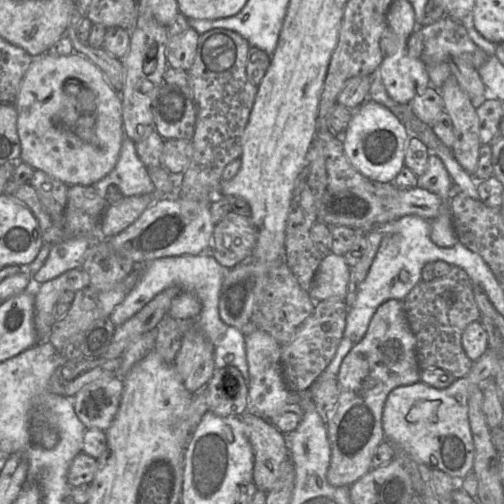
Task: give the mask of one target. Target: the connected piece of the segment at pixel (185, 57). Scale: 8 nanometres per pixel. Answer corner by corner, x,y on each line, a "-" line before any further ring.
189,26
183,33
170,37
166,50
168,65
188,71
196,56
199,36
198,32

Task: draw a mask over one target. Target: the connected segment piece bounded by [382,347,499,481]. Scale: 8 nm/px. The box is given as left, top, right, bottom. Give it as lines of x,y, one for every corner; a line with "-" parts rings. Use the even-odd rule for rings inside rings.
488,349
474,361
467,375
455,379
447,388
437,389
418,381
390,391
382,413
385,440
410,453
431,469
441,470
456,481
473,470
475,447
468,418
470,386
494,379
499,355

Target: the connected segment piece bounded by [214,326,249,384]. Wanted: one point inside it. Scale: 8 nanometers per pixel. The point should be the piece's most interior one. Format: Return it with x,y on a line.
230,350

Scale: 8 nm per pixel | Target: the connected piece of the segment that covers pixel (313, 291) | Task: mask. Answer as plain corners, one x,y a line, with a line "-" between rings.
332,252
325,255
315,273
309,291
315,302
332,297
345,299
350,279
350,267
344,256

